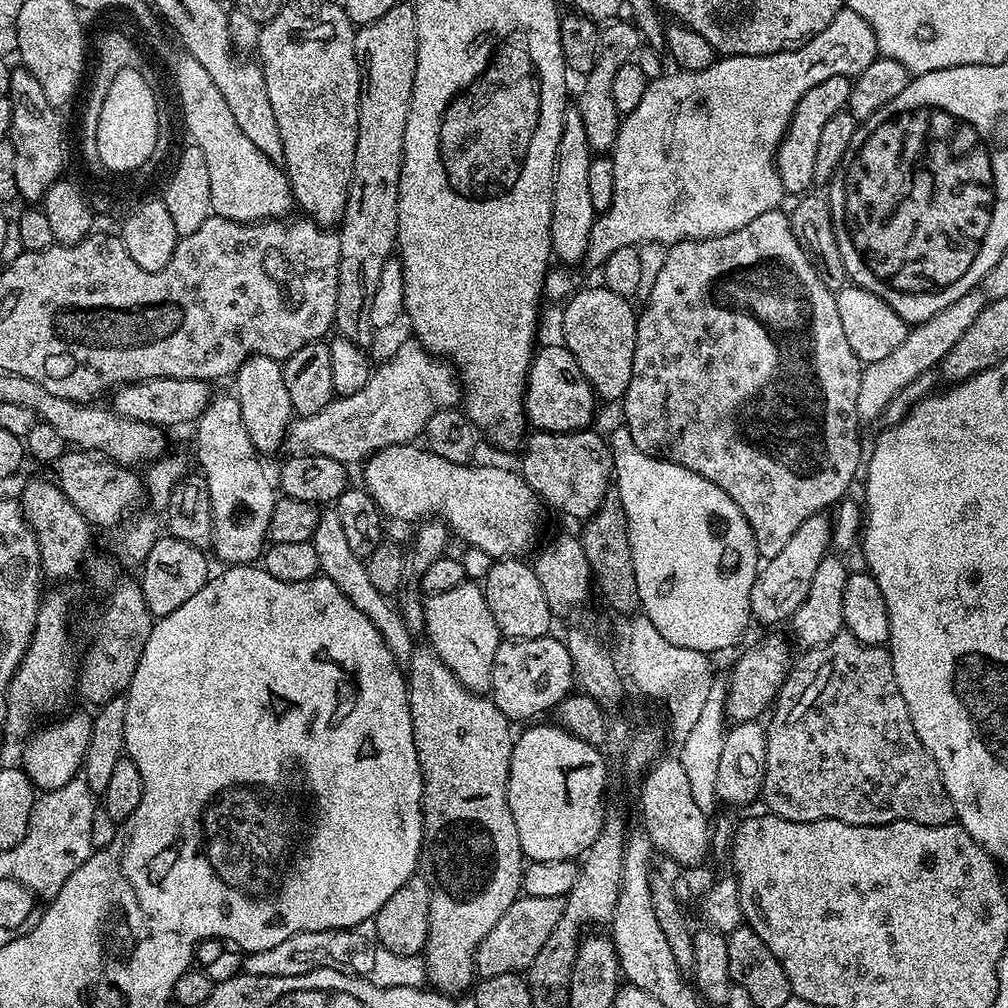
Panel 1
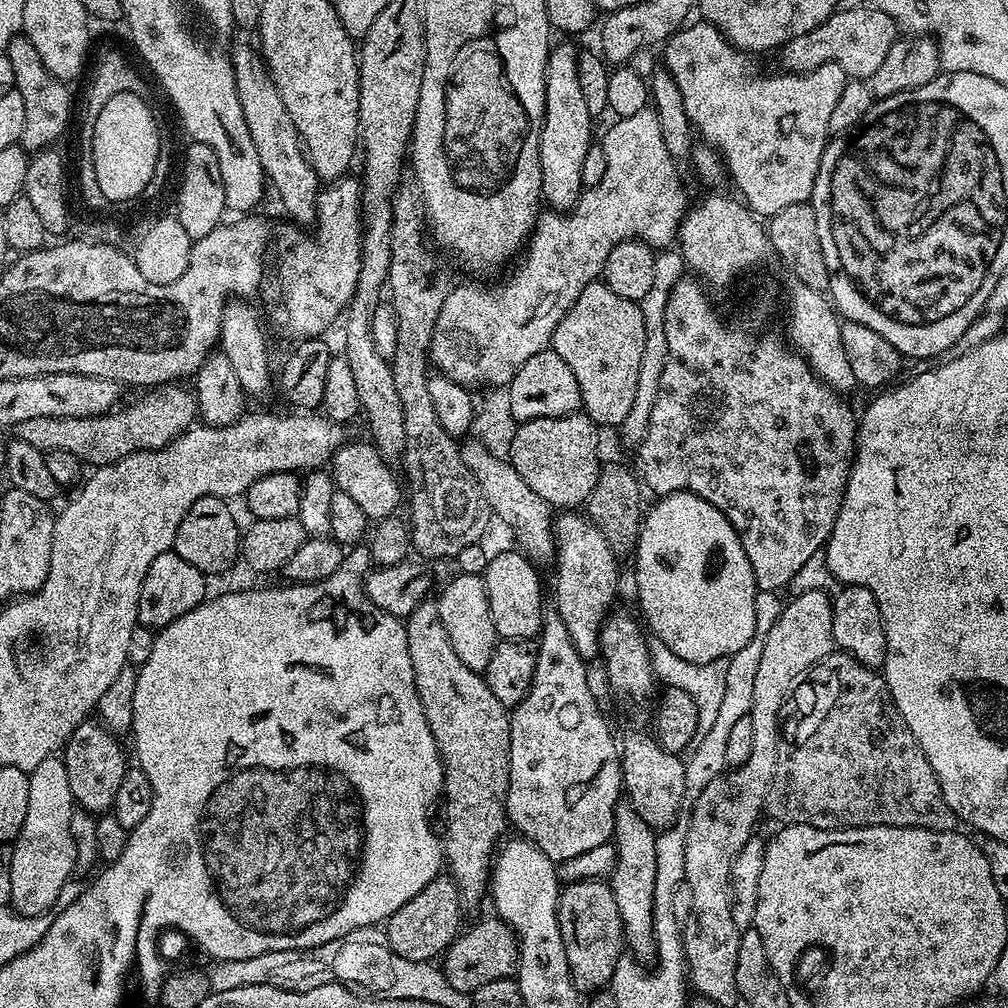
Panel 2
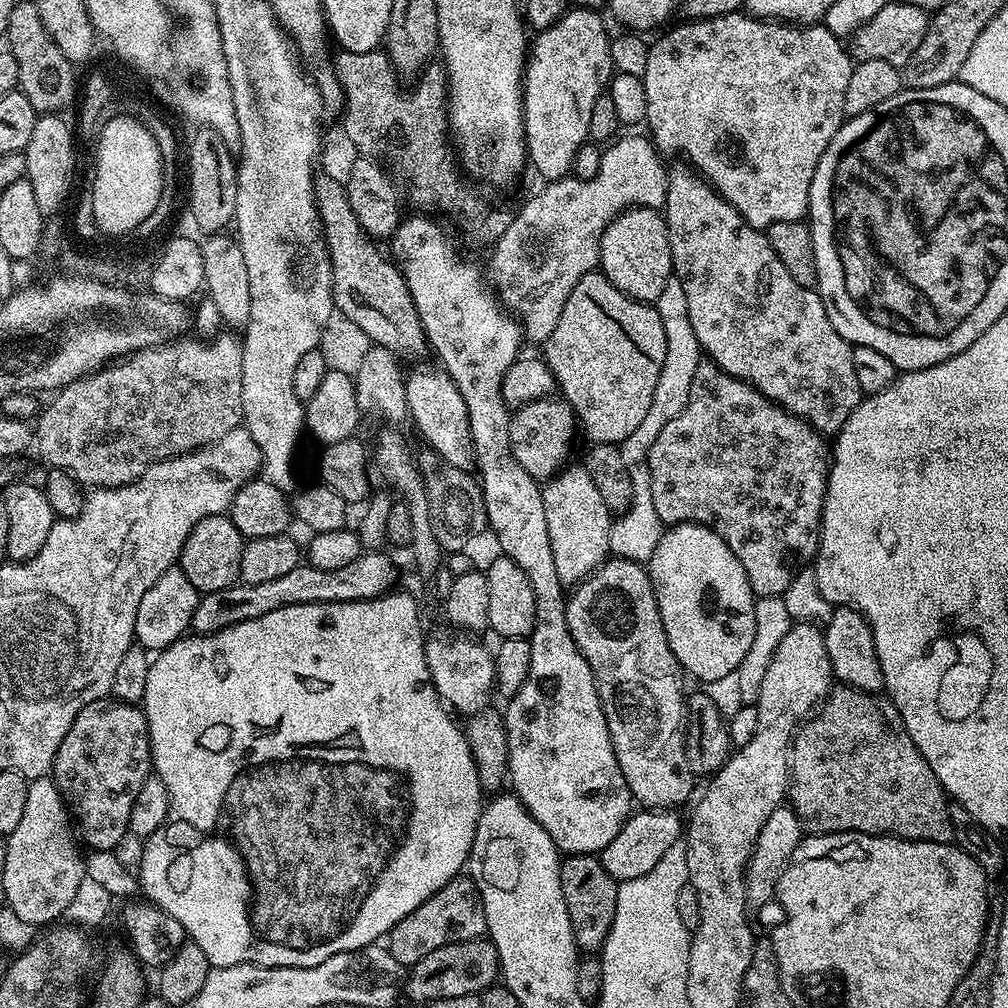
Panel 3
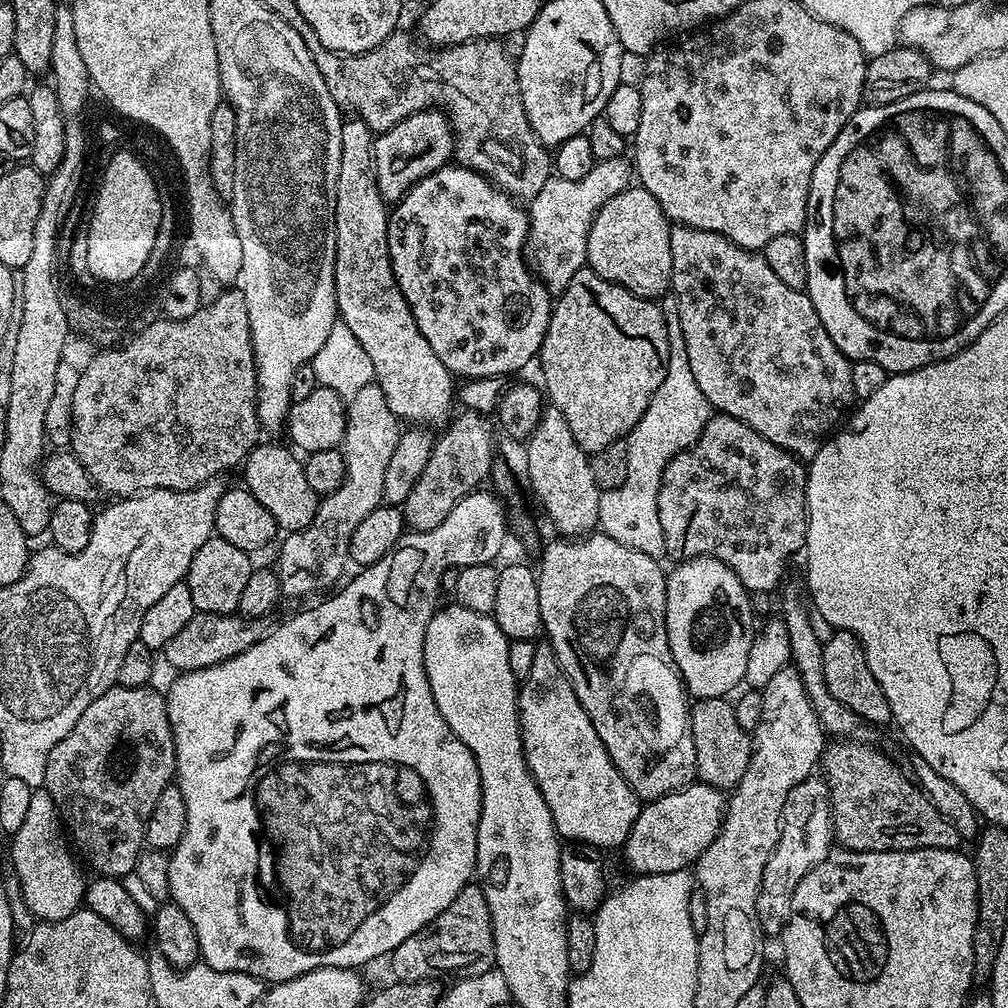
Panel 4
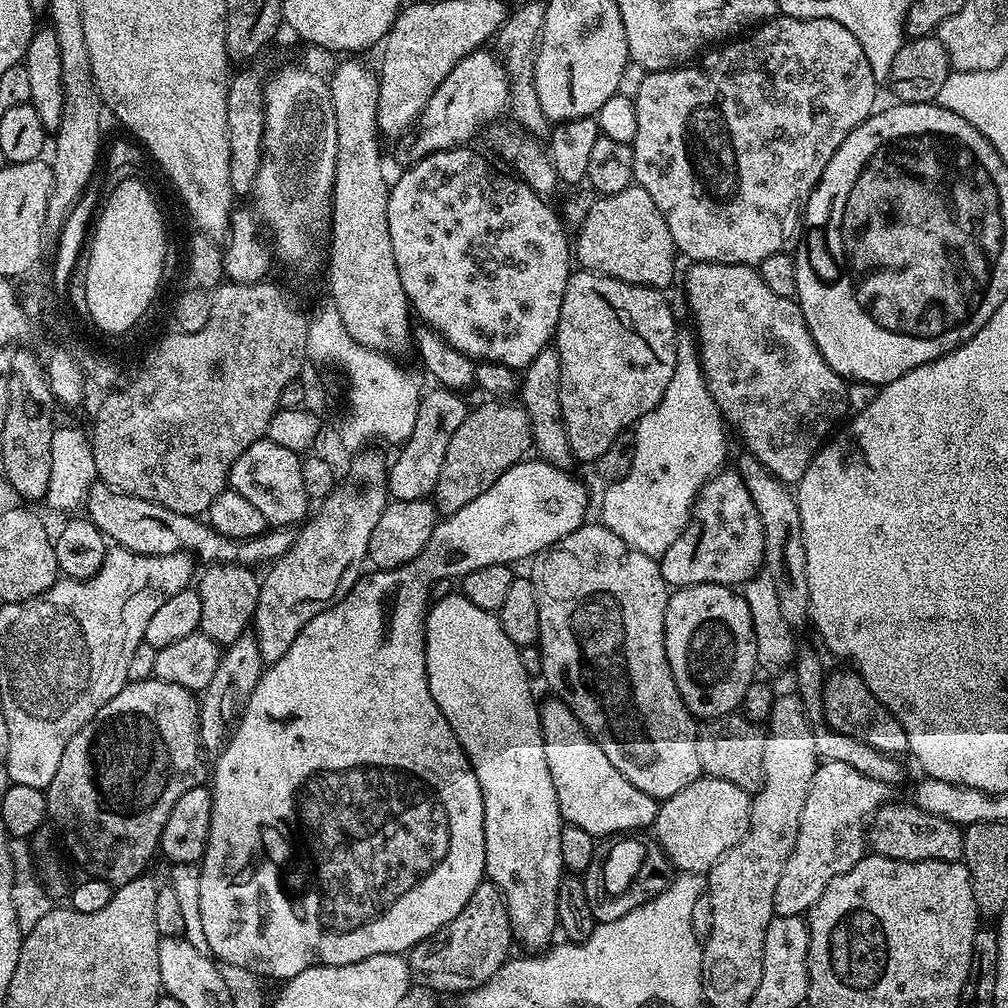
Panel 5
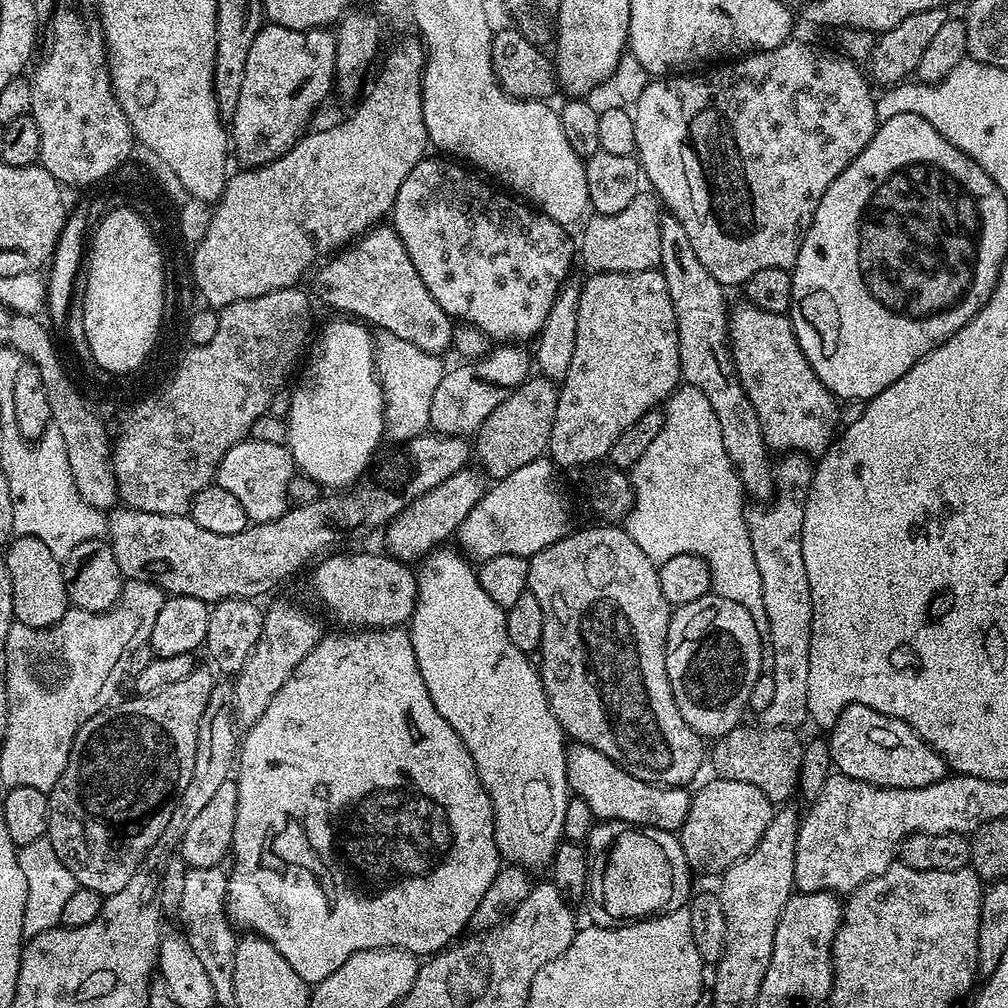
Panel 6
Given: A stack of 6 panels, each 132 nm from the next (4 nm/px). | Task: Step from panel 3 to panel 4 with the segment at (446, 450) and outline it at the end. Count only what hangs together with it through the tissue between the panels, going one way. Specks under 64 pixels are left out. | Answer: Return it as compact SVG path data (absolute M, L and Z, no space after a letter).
M355 118L345 119L342 126L342 162L338 166L338 190L334 214L336 311L343 324L350 326L354 338L358 338L358 346L362 346L362 350L366 350L366 355L370 357L370 362L374 366L374 383L380 387L382 394L386 394L386 406L390 406L390 410L394 410L394 414L409 425L433 426L432 424L440 423L443 425L453 415L454 377L446 370L446 366L442 366L442 358L434 354L430 342L422 338L422 330L418 330L418 322L414 322L414 314L394 278L388 253L390 208L376 185L376 163L372 157L373 139L374 134L366 126L366 122Z

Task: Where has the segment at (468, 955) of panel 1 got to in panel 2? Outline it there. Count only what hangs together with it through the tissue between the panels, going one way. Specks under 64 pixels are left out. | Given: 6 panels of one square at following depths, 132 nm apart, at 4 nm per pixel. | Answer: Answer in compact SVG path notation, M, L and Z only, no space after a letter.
M429 598L423 600L418 606L414 606L412 613L404 620L404 629L406 630L406 646L410 650L410 666L414 666L418 698L422 702L422 710L426 714L426 722L430 722L430 734L434 734L434 742L438 746L440 760L444 764L442 800L443 803L448 803L448 821L444 824L444 832L442 831L442 856L446 861L446 868L453 882L460 887L461 901L465 905L476 904L483 896L485 899L486 893L489 891L492 861L496 855L497 847L505 835L505 833L503 834L504 828L506 829L504 807L506 806L506 794L508 793L508 771L510 770L510 758L508 755L510 754L510 726L512 725L510 712L509 709L504 707L502 702L498 702L498 698L494 698L494 694L490 694L490 686L484 680L483 675L470 670L470 666L466 666L466 662L462 662L462 658L458 658L458 654L454 654L454 646L450 646L450 638L446 634L446 626L442 626L442 614L438 614L438 603L435 599Z

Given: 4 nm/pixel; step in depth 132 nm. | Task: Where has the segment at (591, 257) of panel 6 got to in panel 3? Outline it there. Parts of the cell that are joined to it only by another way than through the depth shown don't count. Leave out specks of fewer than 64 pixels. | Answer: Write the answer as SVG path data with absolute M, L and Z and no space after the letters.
M627 208L614 217L600 239L599 271L615 288L635 300L656 302L673 279L668 223L655 208Z

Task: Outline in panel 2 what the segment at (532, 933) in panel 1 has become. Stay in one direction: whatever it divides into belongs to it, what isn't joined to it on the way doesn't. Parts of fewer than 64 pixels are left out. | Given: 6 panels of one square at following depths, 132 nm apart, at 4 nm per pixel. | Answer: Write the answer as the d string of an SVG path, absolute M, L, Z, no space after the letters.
M499 918L491 919L478 921L469 932L461 931L448 951L443 953L442 967L446 982L450 982L454 990L471 994L478 990L478 986L486 986L486 982L517 975L520 967L520 941L507 922Z

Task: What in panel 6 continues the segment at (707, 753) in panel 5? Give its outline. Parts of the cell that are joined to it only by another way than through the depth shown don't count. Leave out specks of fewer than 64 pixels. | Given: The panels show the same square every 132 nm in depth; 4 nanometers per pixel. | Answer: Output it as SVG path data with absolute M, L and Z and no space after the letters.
M741 726L730 730L725 736L719 737L715 741L716 744L710 748L710 764L712 760L712 768L717 777L721 780L733 780L734 782L750 782L750 786L758 786L758 790L762 790L762 794L766 794L766 798L773 806L783 805L792 794L797 793L797 784L799 782L799 768L802 766L802 756L804 744L799 740L797 729L794 728L765 728L757 726L757 728L747 728Z

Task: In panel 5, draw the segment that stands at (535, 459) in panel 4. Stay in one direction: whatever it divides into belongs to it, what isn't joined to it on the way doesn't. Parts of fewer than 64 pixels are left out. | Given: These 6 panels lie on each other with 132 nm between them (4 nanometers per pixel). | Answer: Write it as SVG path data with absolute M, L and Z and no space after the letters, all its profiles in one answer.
M549 346L541 350L538 358L522 369L522 379L518 400L530 418L532 431L532 448L539 459L547 464L567 469L574 457L570 450L570 442L566 438L566 426L562 418L562 402L560 401L561 362L555 347Z

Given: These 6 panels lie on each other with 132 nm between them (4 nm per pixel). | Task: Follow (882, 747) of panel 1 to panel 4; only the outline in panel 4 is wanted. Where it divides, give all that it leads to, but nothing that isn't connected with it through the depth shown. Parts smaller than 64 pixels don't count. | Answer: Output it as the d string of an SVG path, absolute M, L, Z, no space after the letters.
M832 742L824 749L822 757L823 779L828 785L828 797L832 803L832 831L834 840L840 848L849 848L855 852L889 852L890 850L918 850L919 848L937 848L938 850L956 850L962 841L958 830L930 806L930 802L911 775L904 772L884 752L871 748L868 742Z

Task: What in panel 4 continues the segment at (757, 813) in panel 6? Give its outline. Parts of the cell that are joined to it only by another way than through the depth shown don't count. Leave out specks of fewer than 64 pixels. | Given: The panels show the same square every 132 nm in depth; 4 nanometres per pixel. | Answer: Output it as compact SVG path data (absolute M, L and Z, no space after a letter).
M693 782L657 800L647 801L622 845L624 860L636 876L683 872L710 846L724 820L726 796L719 788Z

